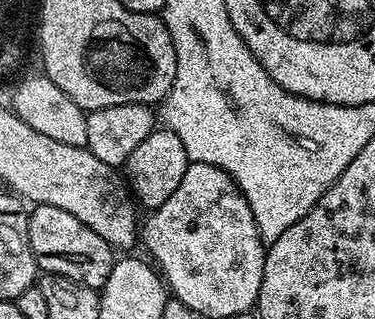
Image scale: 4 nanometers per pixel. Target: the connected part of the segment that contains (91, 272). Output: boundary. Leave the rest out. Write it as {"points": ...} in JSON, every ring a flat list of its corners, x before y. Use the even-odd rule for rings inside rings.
{"points":[[35,205,29,211,30,223,28,236,34,259,38,261,39,271,48,274,68,276,85,286,101,288,108,280,108,272,112,272,116,261,116,251,109,246,88,224,80,224,72,212,64,212,64,208]]}

